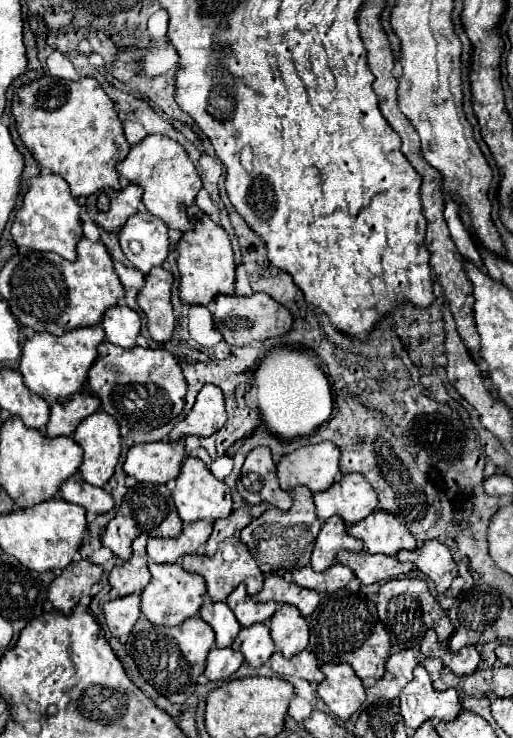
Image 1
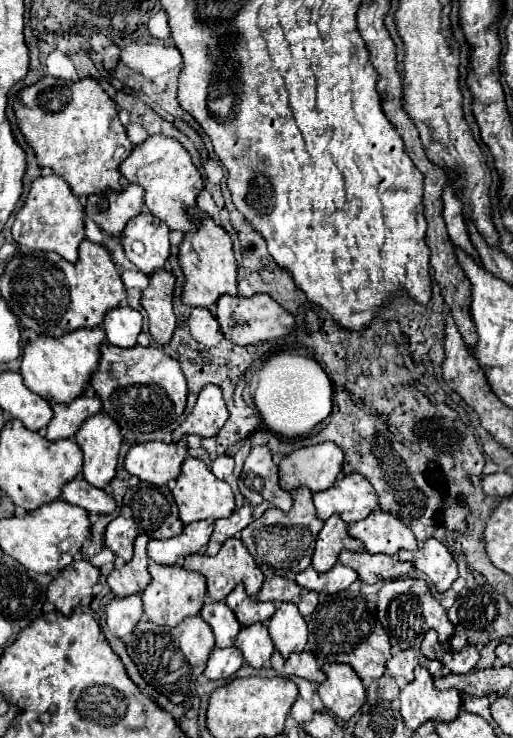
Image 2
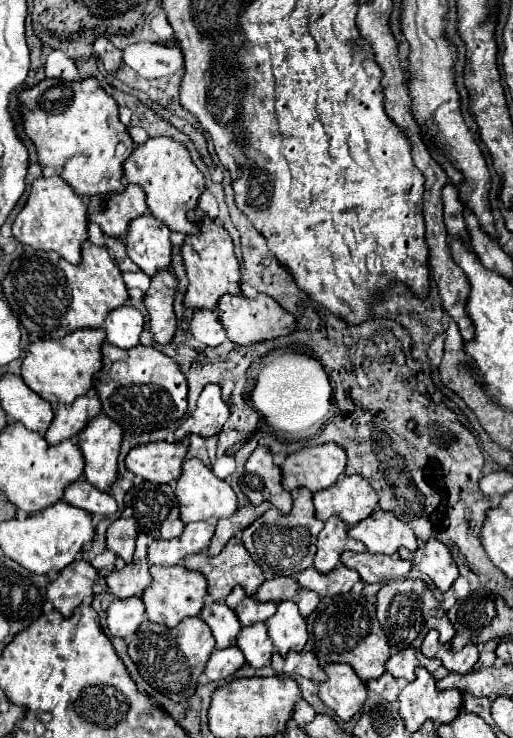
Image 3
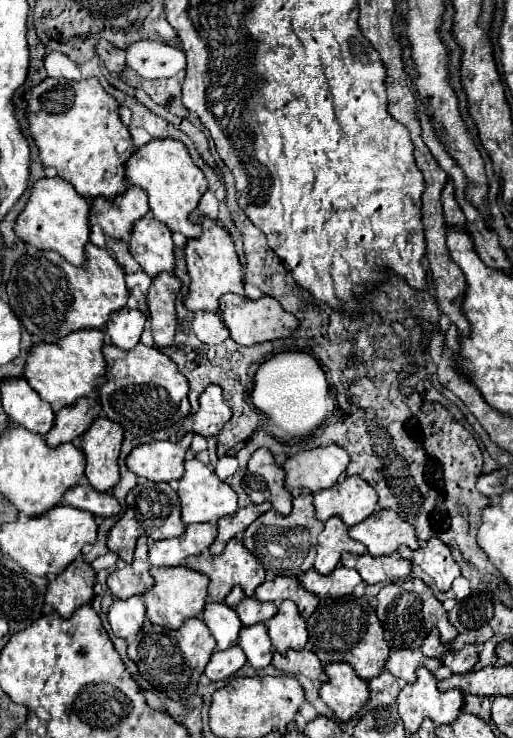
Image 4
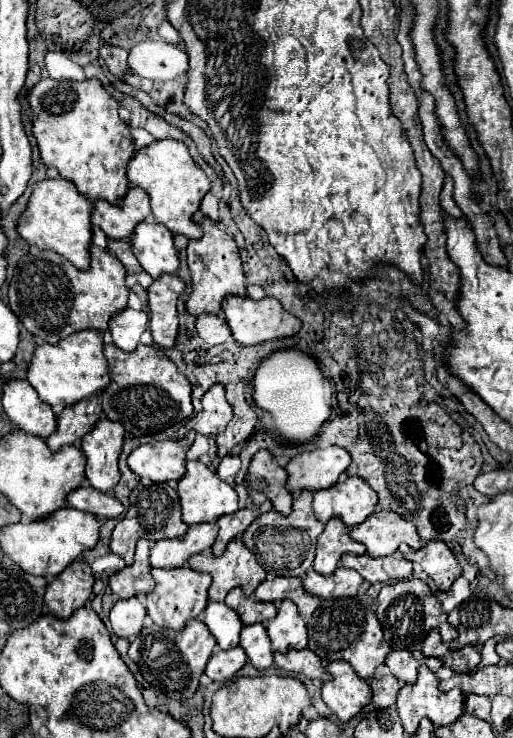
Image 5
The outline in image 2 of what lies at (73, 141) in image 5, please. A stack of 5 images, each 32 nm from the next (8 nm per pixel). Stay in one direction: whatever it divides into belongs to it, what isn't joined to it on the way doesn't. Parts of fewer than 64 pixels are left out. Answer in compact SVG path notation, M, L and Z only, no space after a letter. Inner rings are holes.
M44 76L36 84L22 88L12 106L18 128L28 146L32 146L38 164L62 176L74 196L122 190L118 166L132 152L132 144L118 120L114 100L102 90L96 78L82 78L68 84L62 78Z

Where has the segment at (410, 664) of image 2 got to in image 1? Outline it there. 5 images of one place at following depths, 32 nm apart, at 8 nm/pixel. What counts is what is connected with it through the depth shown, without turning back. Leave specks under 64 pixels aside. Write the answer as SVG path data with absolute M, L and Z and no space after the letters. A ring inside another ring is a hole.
M400 650L388 658L386 672L390 672L392 676L404 676L406 680L412 680L412 670L416 666L418 666L416 650Z

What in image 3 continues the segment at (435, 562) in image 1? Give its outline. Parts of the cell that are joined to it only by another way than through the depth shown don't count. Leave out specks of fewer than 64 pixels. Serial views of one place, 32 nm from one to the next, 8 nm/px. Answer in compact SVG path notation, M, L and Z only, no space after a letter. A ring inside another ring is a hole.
M436 538L428 540L416 552L414 564L418 566L418 570L422 570L424 574L428 574L432 578L432 582L436 584L436 588L440 592L446 592L452 586L452 582L458 578L458 566L456 566L450 550Z

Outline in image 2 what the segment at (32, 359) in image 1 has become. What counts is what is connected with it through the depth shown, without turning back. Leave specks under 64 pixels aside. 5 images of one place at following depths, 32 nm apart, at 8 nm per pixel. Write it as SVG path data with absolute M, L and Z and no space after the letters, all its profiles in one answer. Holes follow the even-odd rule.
M80 328L76 332L68 332L60 338L52 338L48 334L40 334L34 340L30 340L24 346L24 356L22 356L22 366L20 374L24 378L24 384L50 404L56 402L70 402L76 396L84 394L92 370L98 366L100 358L100 344L104 340L104 328Z

